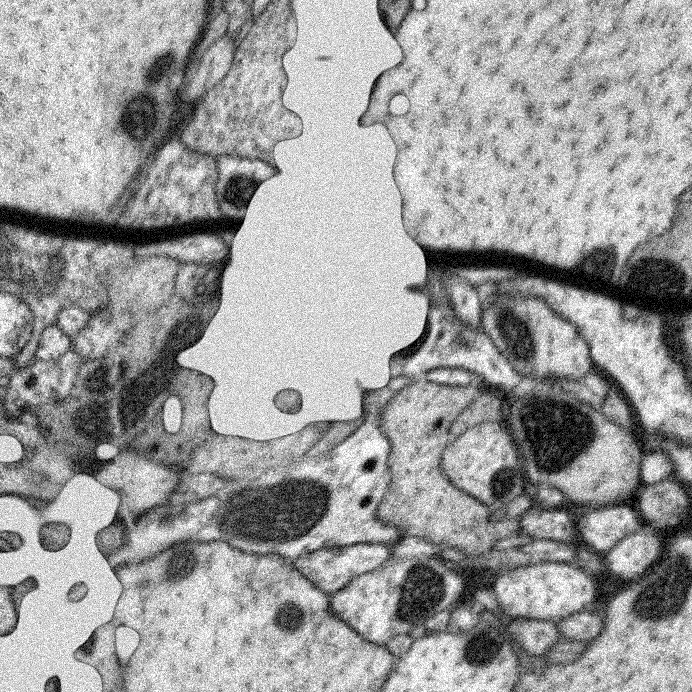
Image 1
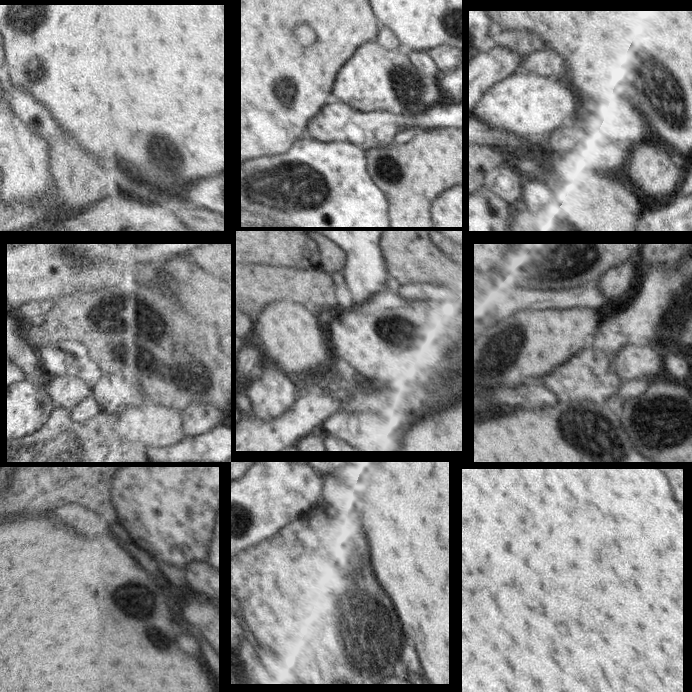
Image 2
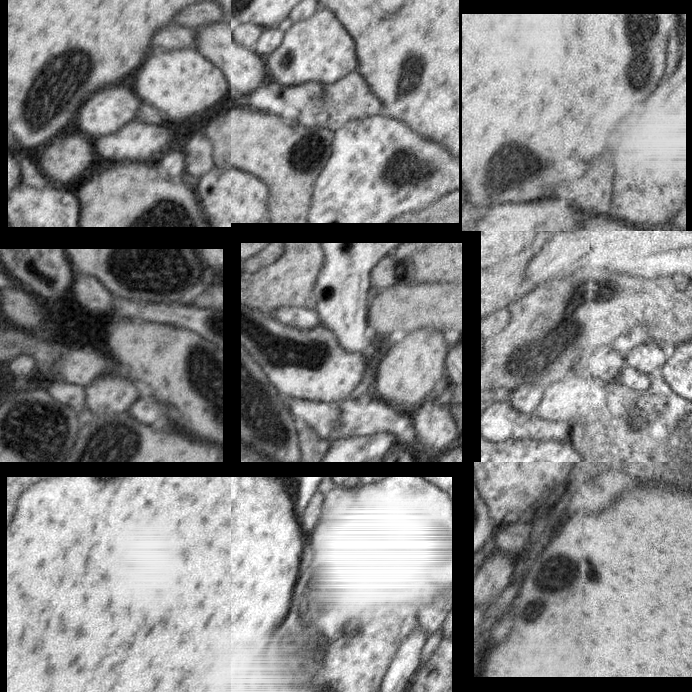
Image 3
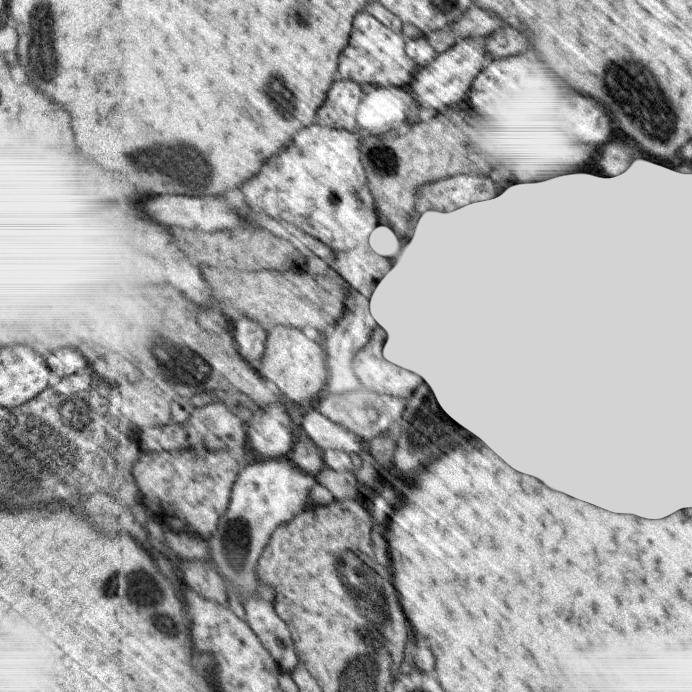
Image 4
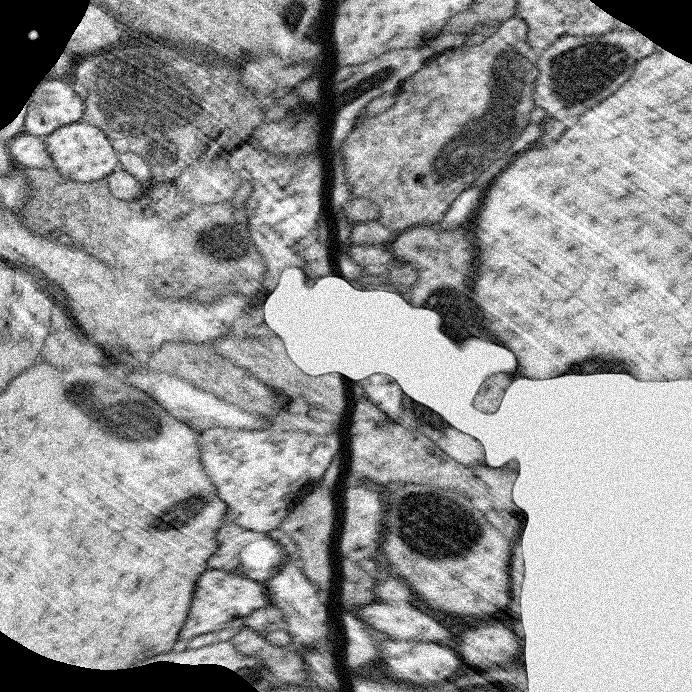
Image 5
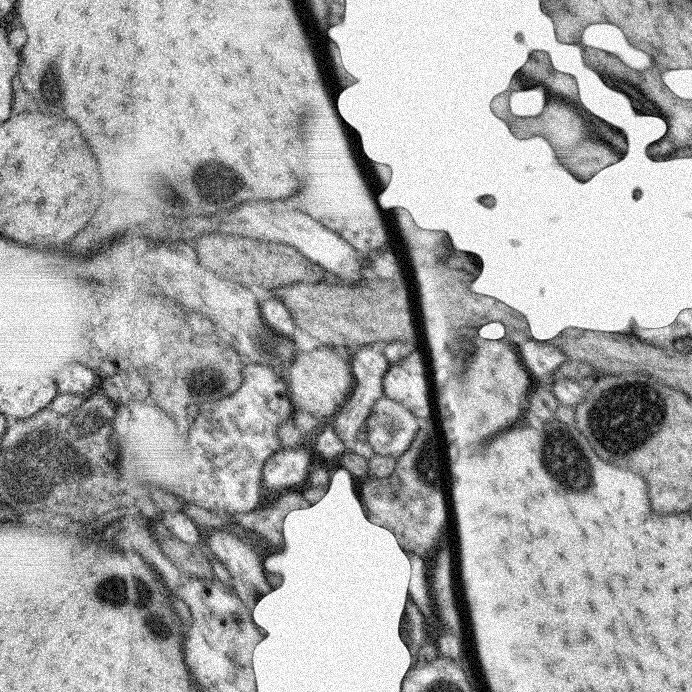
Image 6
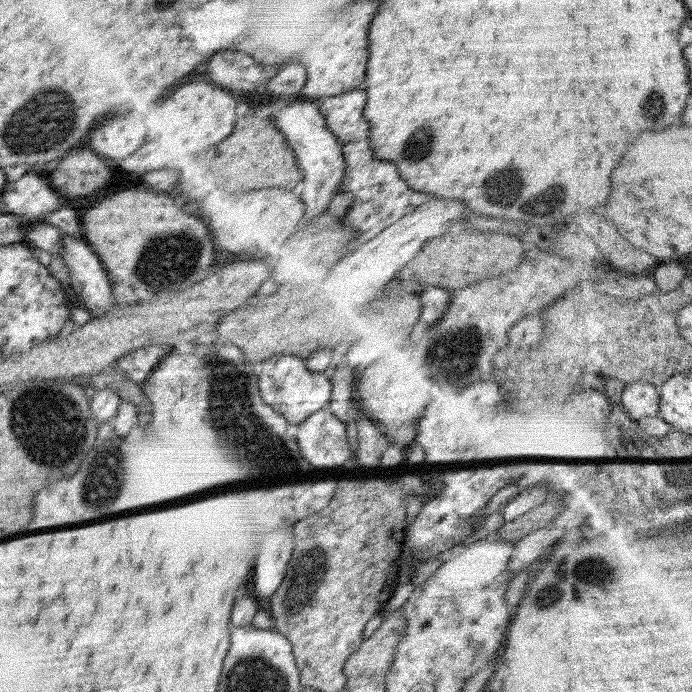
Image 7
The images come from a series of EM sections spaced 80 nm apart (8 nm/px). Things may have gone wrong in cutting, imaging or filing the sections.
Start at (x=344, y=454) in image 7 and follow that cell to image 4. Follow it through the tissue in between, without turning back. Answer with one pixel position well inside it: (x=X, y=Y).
(x=370, y=414)

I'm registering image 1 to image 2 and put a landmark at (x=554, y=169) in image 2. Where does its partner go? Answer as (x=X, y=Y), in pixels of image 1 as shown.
(x=563, y=523)

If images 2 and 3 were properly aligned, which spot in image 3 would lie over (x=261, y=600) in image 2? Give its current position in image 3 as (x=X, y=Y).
(x=406, y=614)

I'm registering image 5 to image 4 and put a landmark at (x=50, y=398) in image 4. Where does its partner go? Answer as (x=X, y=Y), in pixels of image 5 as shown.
(x=126, y=152)

